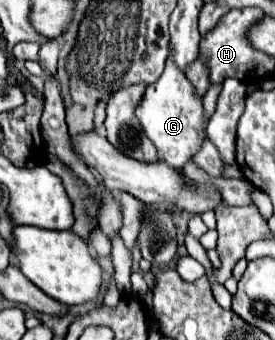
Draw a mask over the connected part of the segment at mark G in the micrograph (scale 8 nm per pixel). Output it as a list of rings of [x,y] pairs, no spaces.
[[[169,61],[159,81],[145,89],[135,109],[135,117],[139,119],[149,141],[157,147],[159,159],[175,169],[183,167],[189,161],[189,157],[193,157],[199,151],[201,141],[205,139],[201,129],[203,103],[201,99],[197,99],[197,95],[193,95],[193,87],[187,81],[187,77],[181,75],[181,71],[177,71],[177,67],[173,67],[173,63]]]

